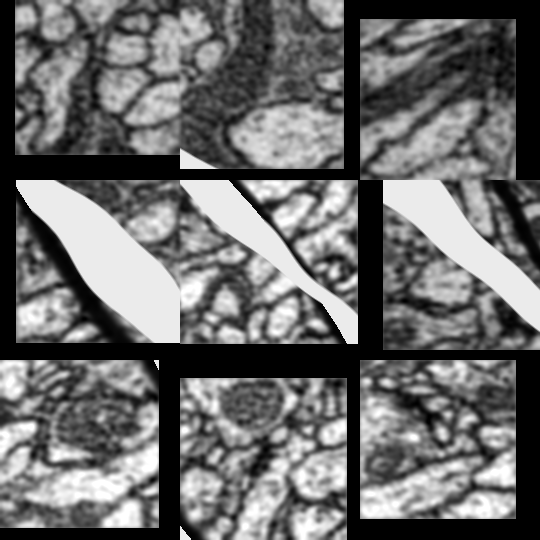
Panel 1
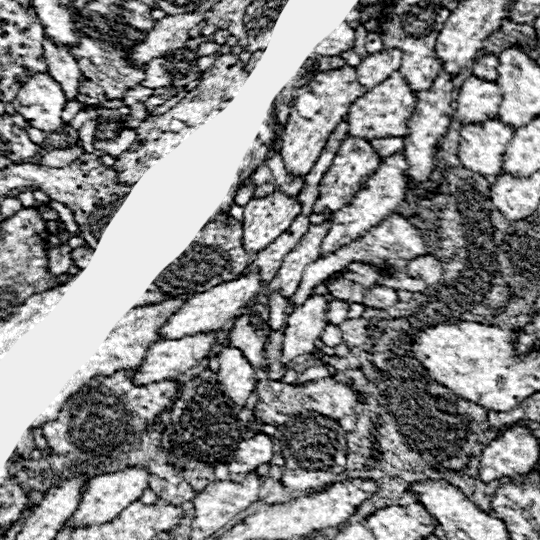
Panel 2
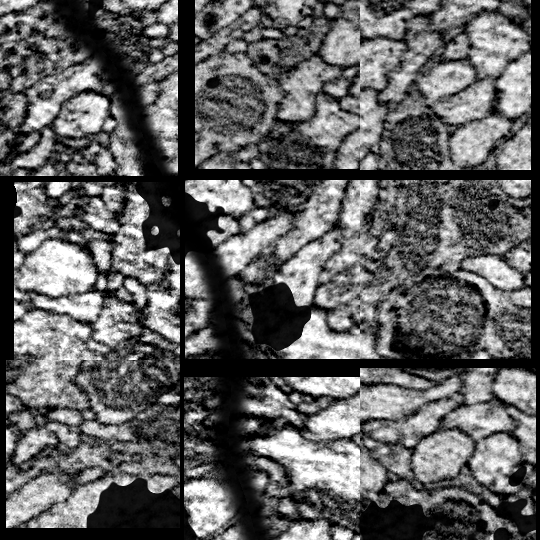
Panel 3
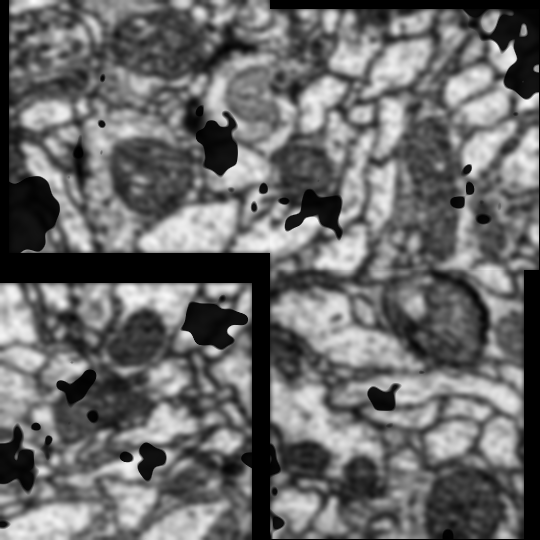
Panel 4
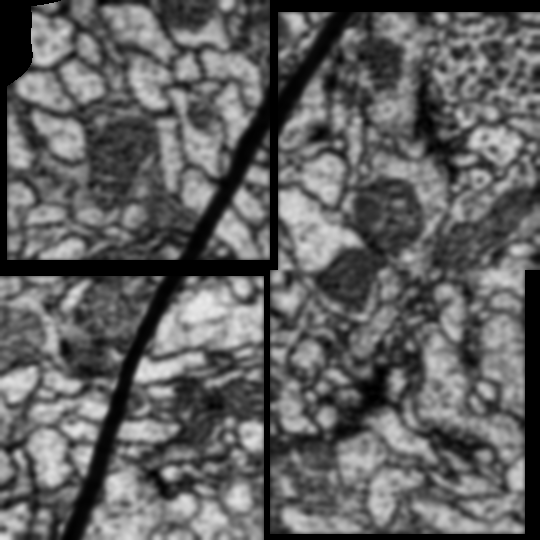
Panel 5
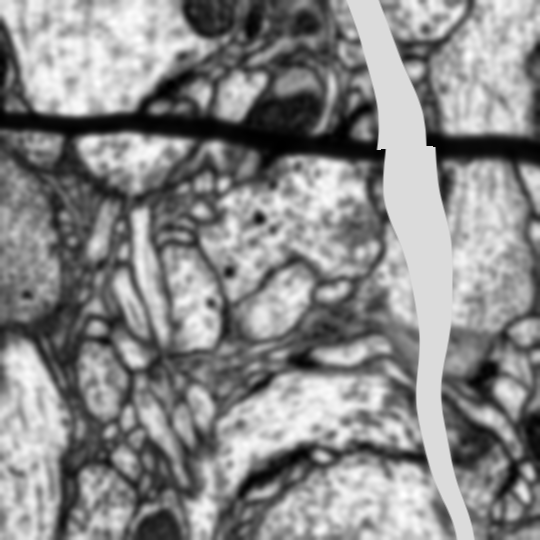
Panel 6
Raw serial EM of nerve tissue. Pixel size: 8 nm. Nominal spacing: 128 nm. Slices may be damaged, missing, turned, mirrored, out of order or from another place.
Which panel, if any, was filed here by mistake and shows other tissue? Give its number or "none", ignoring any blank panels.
6

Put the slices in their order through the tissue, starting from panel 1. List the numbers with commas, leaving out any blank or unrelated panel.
1, 2, 3, 4, 5

